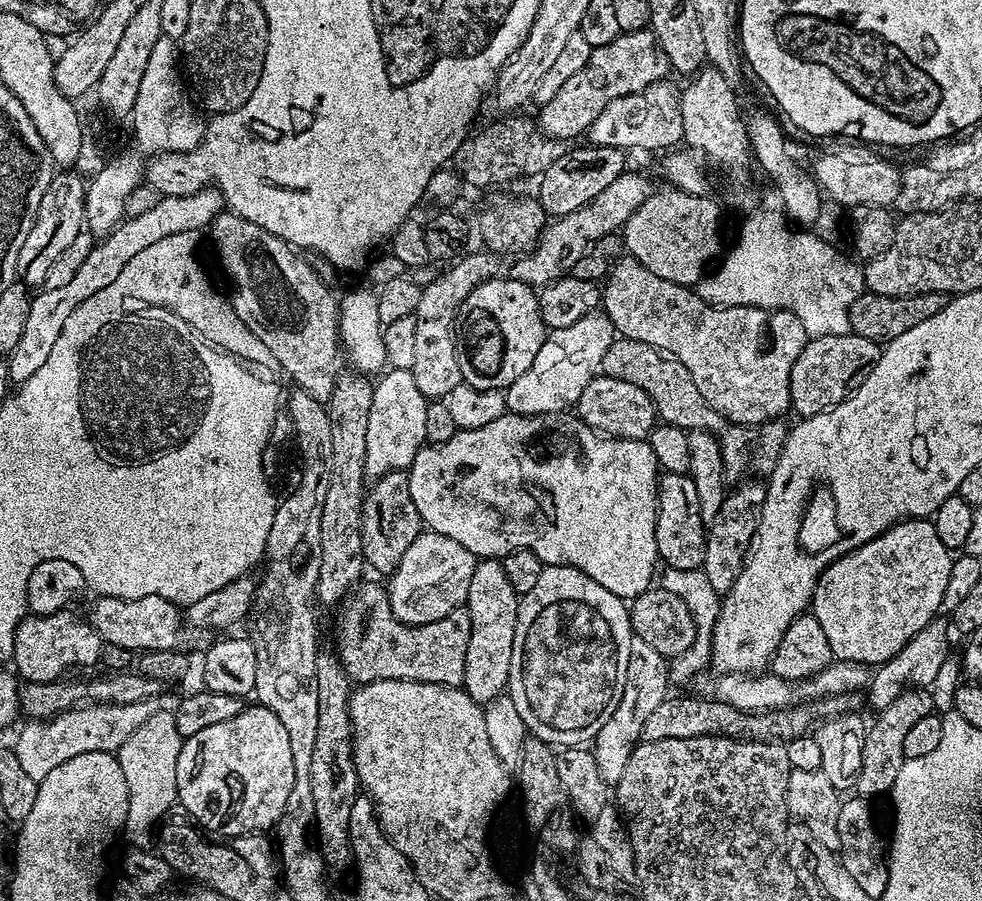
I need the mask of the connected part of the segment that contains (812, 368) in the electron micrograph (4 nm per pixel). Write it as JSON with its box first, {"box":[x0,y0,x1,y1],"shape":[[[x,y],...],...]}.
{"box":[790,331,881,417],"shape":[[[848,331],[846,334],[834,334],[833,336],[814,336],[808,341],[808,345],[798,354],[794,361],[794,370],[790,370],[790,398],[792,399],[791,411],[797,412],[797,417],[813,416],[824,412],[827,408],[833,408],[840,404],[847,396],[858,390],[862,382],[874,370],[874,366],[880,361],[881,345],[870,338],[862,338],[856,332]]]}

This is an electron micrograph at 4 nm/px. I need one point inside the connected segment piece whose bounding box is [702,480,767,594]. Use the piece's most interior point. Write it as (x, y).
(727, 536)

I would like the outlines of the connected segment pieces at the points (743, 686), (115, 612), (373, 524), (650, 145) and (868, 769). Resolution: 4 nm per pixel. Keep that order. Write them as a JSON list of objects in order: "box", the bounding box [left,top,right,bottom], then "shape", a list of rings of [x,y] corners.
[{"box":[715,660,870,712],"shape":[[[836,660],[826,670],[814,674],[809,680],[783,680],[771,674],[756,674],[751,678],[741,678],[736,674],[724,674],[716,684],[715,699],[734,706],[743,712],[773,712],[779,708],[790,708],[801,702],[815,702],[824,696],[835,696],[838,692],[864,690],[869,686],[870,668],[867,664]]]},{"box":[90,596,182,654],"shape":[[[102,596],[95,602],[97,604],[92,608],[90,623],[94,626],[94,630],[98,630],[105,644],[122,646],[133,654],[173,650],[179,645],[176,643],[180,640],[182,612],[174,602],[161,596],[147,596],[133,600]]]},{"box":[360,471,424,574],"shape":[[[407,471],[388,472],[379,477],[376,484],[367,489],[360,506],[360,533],[362,534],[362,550],[367,567],[376,572],[391,574],[402,562],[402,554],[406,554],[410,542],[418,538],[424,528],[424,519],[418,514],[418,506],[414,506],[414,498],[410,498],[410,482]]]},{"box":[587,78,684,152],"shape":[[[665,78],[646,86],[638,94],[630,94],[611,100],[588,127],[587,139],[598,148],[641,148],[644,152],[656,152],[659,148],[672,150],[684,139],[682,130],[681,89]]]},{"box":[854,687,933,798],"shape":[[[907,687],[898,694],[884,709],[875,713],[876,721],[867,725],[862,746],[862,766],[856,779],[854,788],[865,798],[891,793],[894,778],[898,778],[898,770],[904,765],[904,743],[906,734],[910,734],[914,722],[933,715],[931,691],[927,687]]]}]

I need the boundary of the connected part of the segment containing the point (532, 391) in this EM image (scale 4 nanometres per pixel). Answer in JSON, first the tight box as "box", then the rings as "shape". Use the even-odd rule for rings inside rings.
{"box":[506,310,617,416],"shape":[[[600,310],[587,312],[578,322],[574,322],[574,326],[551,329],[545,335],[542,350],[538,350],[530,370],[526,370],[526,374],[522,374],[506,389],[507,411],[519,416],[550,416],[567,413],[578,402],[578,398],[582,398],[582,390],[586,390],[586,386],[590,386],[592,379],[601,371],[602,358],[606,358],[606,350],[610,350],[612,341],[617,339],[617,336],[616,327]]]}

